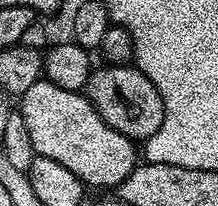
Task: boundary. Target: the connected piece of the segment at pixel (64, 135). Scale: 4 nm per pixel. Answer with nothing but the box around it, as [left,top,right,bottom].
[18,77,138,188]

